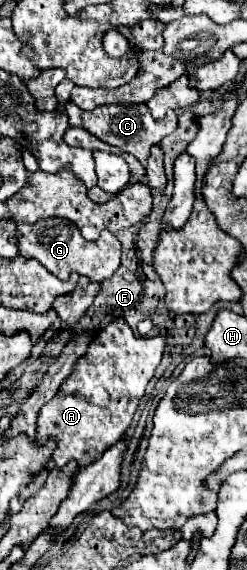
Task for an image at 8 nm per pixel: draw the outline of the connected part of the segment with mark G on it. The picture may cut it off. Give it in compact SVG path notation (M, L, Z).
M45 218L35 224L19 222L17 248L21 256L39 260L51 274L55 274L61 280L67 280L71 272L77 272L87 276L91 282L103 282L105 278L111 278L115 274L115 270L119 268L119 258L121 258L121 244L113 232L103 230L99 240L87 242L79 234L77 226L63 218Z

